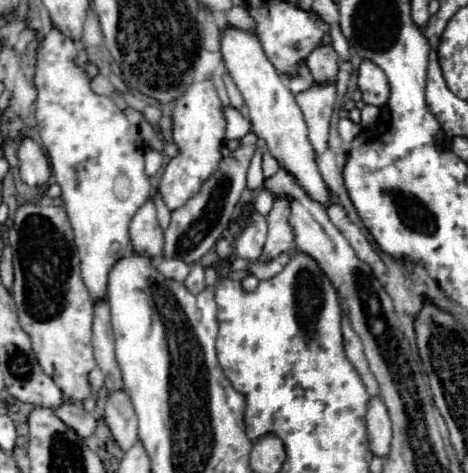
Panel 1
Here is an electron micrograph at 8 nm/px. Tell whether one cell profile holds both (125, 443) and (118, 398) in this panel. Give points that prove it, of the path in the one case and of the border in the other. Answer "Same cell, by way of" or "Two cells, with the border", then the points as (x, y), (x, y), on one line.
Same cell, by way of (118, 421)

